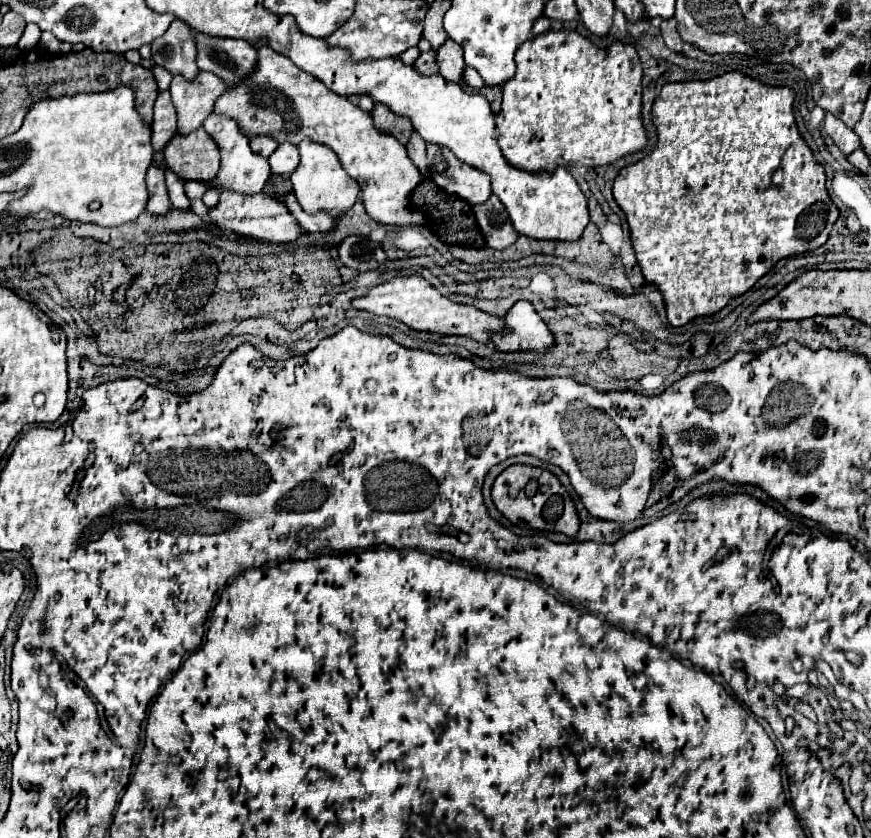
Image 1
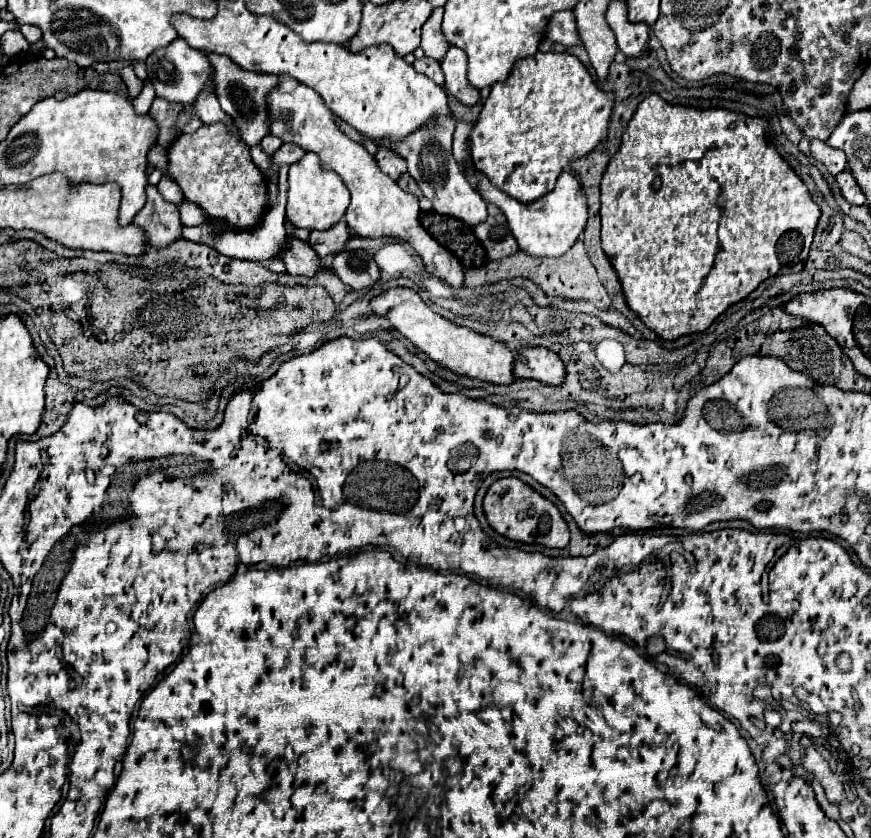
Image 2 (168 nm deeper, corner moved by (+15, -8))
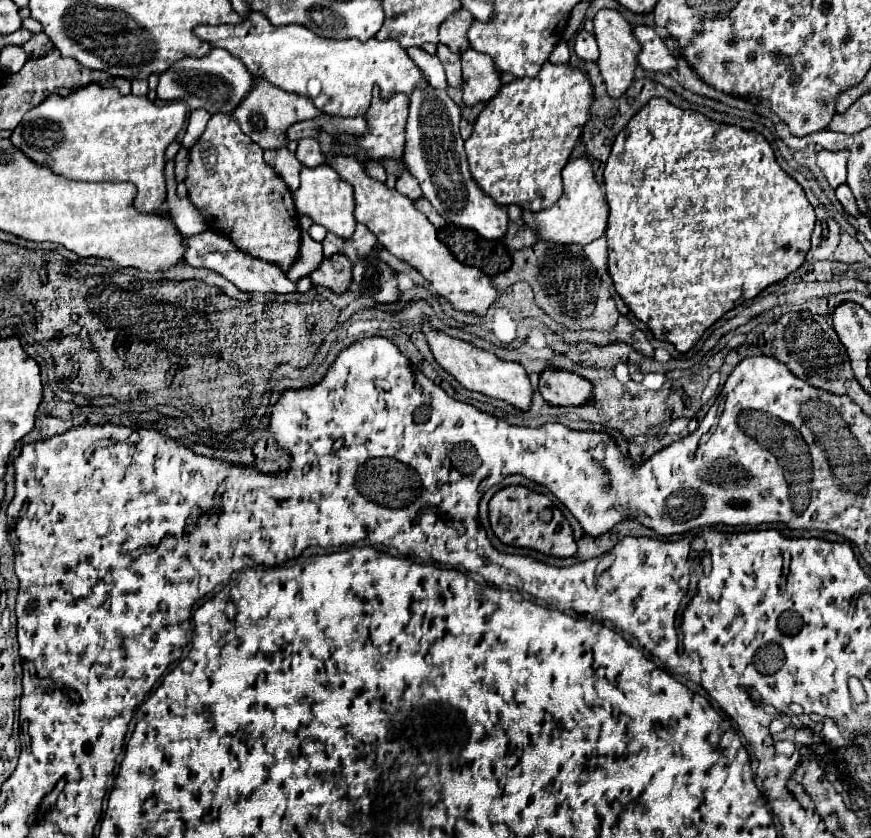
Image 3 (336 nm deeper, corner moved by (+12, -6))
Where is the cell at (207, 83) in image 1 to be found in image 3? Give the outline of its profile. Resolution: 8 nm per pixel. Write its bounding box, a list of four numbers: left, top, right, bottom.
[265,147,301,189]

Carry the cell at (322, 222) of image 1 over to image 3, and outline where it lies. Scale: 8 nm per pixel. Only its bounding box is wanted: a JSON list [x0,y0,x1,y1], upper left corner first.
[323,223,379,263]

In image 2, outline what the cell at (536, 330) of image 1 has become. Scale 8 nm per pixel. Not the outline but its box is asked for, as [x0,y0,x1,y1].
[512,347,564,385]

